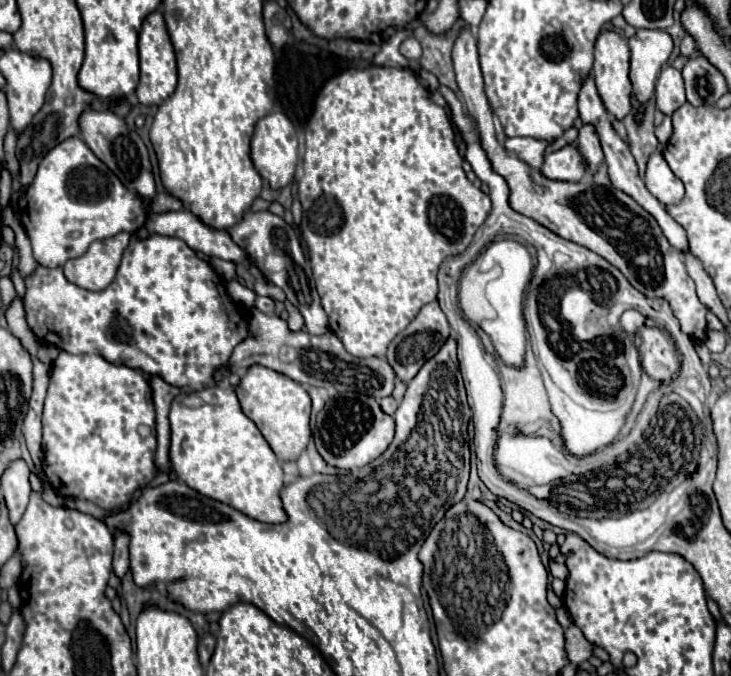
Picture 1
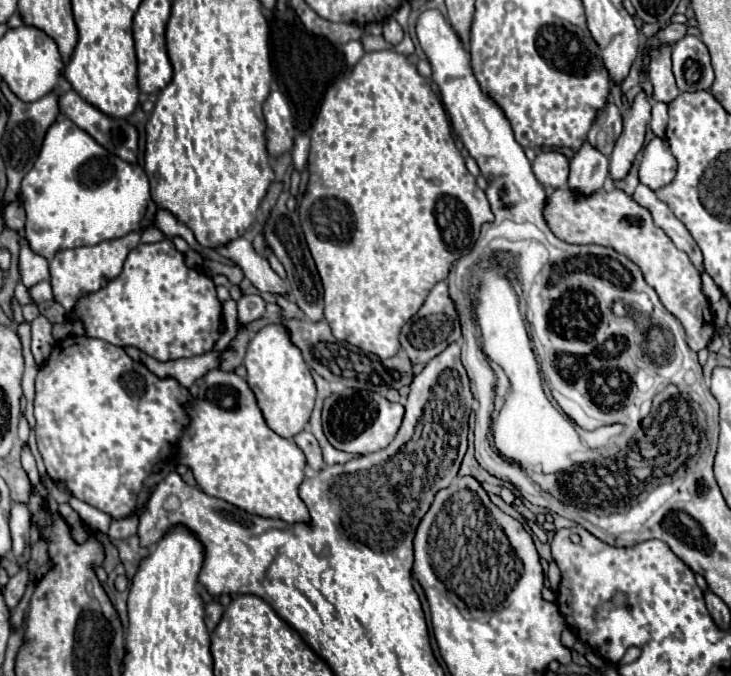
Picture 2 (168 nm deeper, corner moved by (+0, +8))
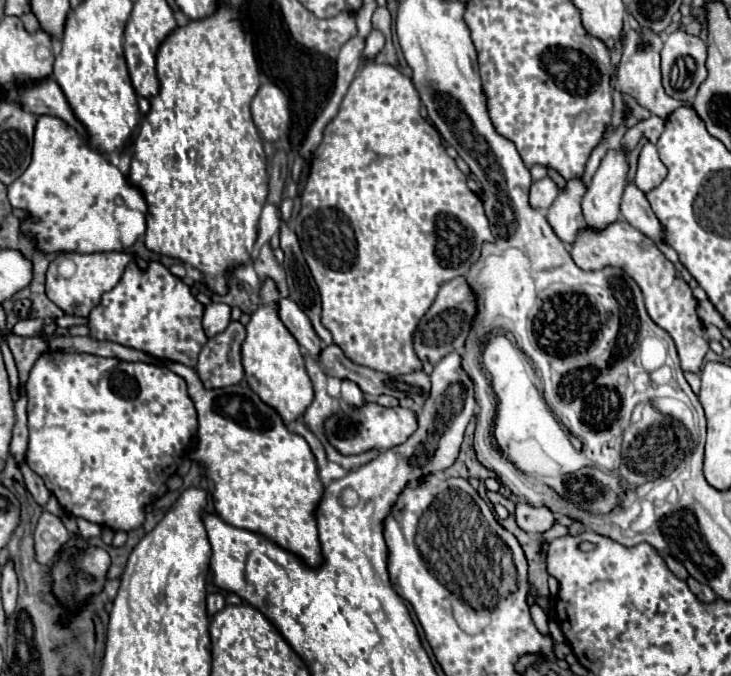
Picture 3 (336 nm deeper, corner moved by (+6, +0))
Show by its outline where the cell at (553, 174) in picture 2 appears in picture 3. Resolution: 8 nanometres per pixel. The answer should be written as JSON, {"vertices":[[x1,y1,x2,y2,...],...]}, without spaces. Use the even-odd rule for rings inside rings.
{"vertices":[[543,177,543,179,539,179,539,181,533,181,533,185,531,185,531,195,529,195,529,203,531,203,535,209,543,209,543,211,545,211,545,209,555,201,557,193,559,193,559,189,557,189,557,185,553,183,553,179,551,179,551,177]]}

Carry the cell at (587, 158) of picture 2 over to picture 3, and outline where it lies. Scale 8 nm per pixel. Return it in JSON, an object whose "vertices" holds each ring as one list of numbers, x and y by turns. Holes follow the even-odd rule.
{"vertices":[[581,177,569,179,567,185,559,191,555,203,547,211,547,221,565,245,573,245,577,231,583,227,581,201,585,197,587,185]]}

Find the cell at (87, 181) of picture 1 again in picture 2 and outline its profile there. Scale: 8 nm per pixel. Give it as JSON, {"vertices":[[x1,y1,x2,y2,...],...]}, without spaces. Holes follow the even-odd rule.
{"vertices":[[59,117,47,129,43,151,39,153,33,169,21,181,21,201,27,211,25,239,29,243,29,249,45,257,47,261,53,259,55,253,65,249,97,245,101,241,119,239,131,231,145,231,147,227,153,227,157,215,157,207,149,191,149,179,143,167,139,163,127,163,109,153,89,133,79,129,67,117]]}

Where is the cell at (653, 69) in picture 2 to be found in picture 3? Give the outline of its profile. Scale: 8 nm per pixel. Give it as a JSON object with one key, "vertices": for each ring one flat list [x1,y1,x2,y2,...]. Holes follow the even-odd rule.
{"vertices":[[643,29,643,33,627,31,625,41,623,41,623,57,619,63,617,81,619,81,621,91,633,97,643,109,651,111,653,115,661,119,667,119,679,105,689,105,689,103,681,103,665,93,661,85,661,55,659,55,661,47,663,47,663,39,649,29]]}

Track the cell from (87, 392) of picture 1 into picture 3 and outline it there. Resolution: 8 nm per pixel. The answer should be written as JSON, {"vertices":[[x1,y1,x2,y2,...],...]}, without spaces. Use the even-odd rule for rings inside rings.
{"vertices":[[47,351,29,373,27,399,27,465,43,479,45,487,69,515,85,517,113,531,131,531,143,523,143,507,165,495,165,481,177,471,197,433,197,413,187,395,185,379,171,369,147,363,127,363,89,353]]}

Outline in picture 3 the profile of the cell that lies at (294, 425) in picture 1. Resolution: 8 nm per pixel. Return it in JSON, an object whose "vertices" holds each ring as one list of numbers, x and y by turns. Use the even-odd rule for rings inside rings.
{"vertices":[[267,279,263,283,259,297,261,297,261,305,257,311,253,311,253,315,247,323,247,337,241,347,245,379,247,379,247,385,259,395,259,399,265,405,273,407,281,415,283,423,289,425,289,423,297,421,305,413,309,403,313,401,313,385,305,371,299,343,277,317,279,293,271,279]]}

